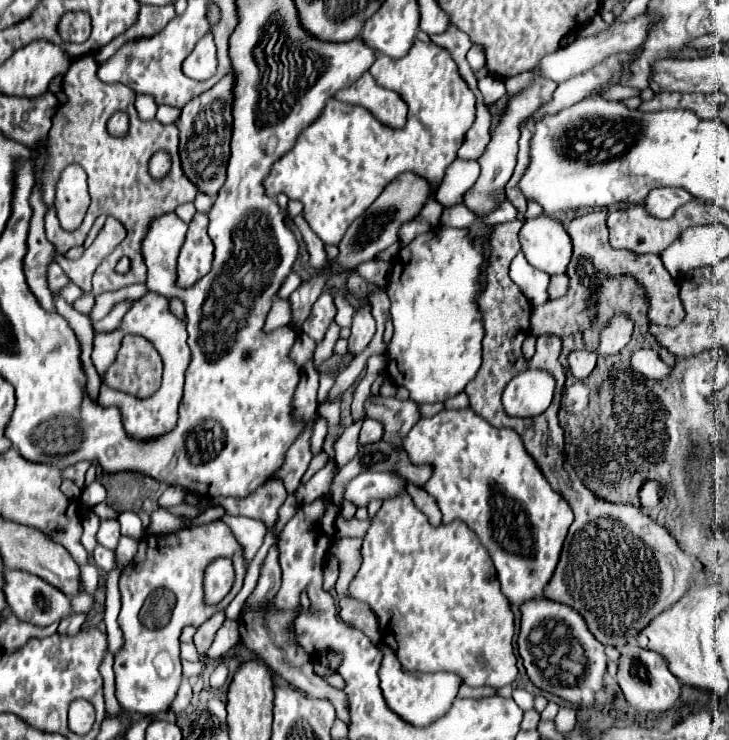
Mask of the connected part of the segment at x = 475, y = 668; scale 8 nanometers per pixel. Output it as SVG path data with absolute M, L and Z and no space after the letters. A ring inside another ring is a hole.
M401 494L397 498L385 500L379 514L371 520L371 528L367 532L367 536L363 538L361 547L362 564L355 578L349 586L349 593L355 599L367 603L377 620L379 620L379 630L381 630L381 640L395 650L397 660L401 662L401 666L405 670L419 670L419 672L455 672L463 678L463 682L467 686L493 686L493 688L501 688L505 684L511 684L517 676L517 666L515 666L515 654L513 654L513 612L509 608L507 598L501 594L499 590L499 580L497 580L497 572L493 568L491 556L489 552L481 546L479 538L467 528L467 524L455 520L451 524L441 524L441 526L431 526L427 516L415 508L413 500L409 498L409 494Z

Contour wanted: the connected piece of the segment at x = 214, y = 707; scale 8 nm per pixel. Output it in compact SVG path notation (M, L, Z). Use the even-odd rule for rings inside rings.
M214 698L208 702L208 710L225 723L227 717L226 704L218 698Z

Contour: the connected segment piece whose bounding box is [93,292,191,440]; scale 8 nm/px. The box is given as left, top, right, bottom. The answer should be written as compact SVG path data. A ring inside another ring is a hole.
M149 292L147 296L143 296L141 300L133 302L131 310L125 314L122 324L117 330L111 332L97 332L95 334L95 352L93 352L93 360L95 360L95 368L99 372L99 376L103 376L103 372L107 370L107 366L115 360L117 356L117 346L126 334L135 334L145 336L155 350L159 352L161 360L163 360L163 382L161 388L149 396L149 398L135 398L131 394L125 394L121 390L113 390L109 386L101 386L99 392L99 406L107 408L109 404L121 410L123 416L123 426L125 432L131 440L155 440L165 436L167 432L171 432L177 424L177 408L183 396L183 380L185 380L185 370L189 366L189 346L187 346L187 330L185 330L185 322L181 322L179 318L175 318L169 312L169 304L165 296L153 294Z

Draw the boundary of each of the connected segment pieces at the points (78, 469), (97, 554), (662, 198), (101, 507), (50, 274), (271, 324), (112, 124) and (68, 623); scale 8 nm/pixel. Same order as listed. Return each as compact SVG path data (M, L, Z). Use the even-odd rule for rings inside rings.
M77 462L75 466L71 466L71 468L63 470L61 474L63 474L63 478L73 480L73 482L81 488L81 486L83 486L83 480L85 480L85 472L87 472L87 468L89 468L89 466L91 466L89 462Z
M97 546L97 548L91 552L91 560L93 560L95 566L97 566L99 570L103 570L103 572L107 572L107 570L111 570L111 568L115 566L115 562L113 562L113 550L107 550L107 548L103 548L103 546Z
M653 188L643 202L647 212L657 218L671 218L679 204L689 202L691 196L683 188Z
M106 502L97 504L97 506L93 508L93 512L95 512L101 520L117 520L117 518L119 518L119 512L113 512L113 508L109 508Z
M51 260L49 266L47 266L47 284L49 284L49 288L51 288L53 294L55 294L59 288L63 288L65 284L69 284L69 280L67 280L65 272L59 268L57 260Z
M275 300L269 314L267 314L267 320L265 320L265 326L263 326L263 332L271 332L275 328L281 328L281 326L287 326L289 324L289 300Z
M123 112L113 114L111 120L109 120L109 124L107 124L107 128L109 128L109 132L115 134L115 136L125 134L125 132L127 132L127 114L123 114Z
M71 614L71 616L67 616L60 621L57 632L60 634L77 634L79 628L83 626L85 618L87 618L85 614Z

